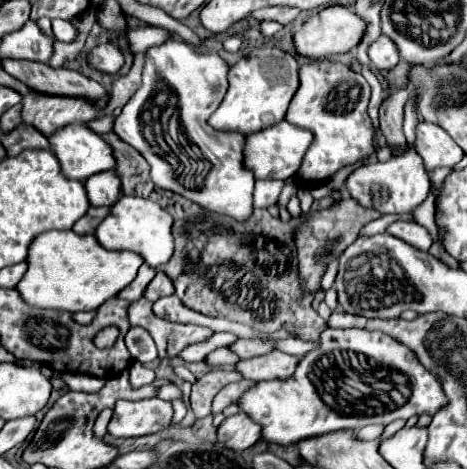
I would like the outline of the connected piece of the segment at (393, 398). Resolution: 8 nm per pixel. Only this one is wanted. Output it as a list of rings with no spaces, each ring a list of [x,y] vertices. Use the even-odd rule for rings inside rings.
[[[327,327],[319,335],[319,347],[307,353],[299,361],[291,377],[259,381],[253,389],[247,389],[247,393],[243,393],[243,399],[239,399],[239,409],[245,411],[255,423],[263,427],[265,441],[279,445],[293,445],[301,439],[331,433],[337,429],[361,429],[369,423],[389,425],[399,417],[409,419],[411,415],[423,415],[423,413],[433,415],[443,403],[445,397],[435,375],[429,373],[417,361],[415,353],[411,353],[411,349],[407,349],[403,343],[379,331],[367,331],[355,327],[353,329]]]

